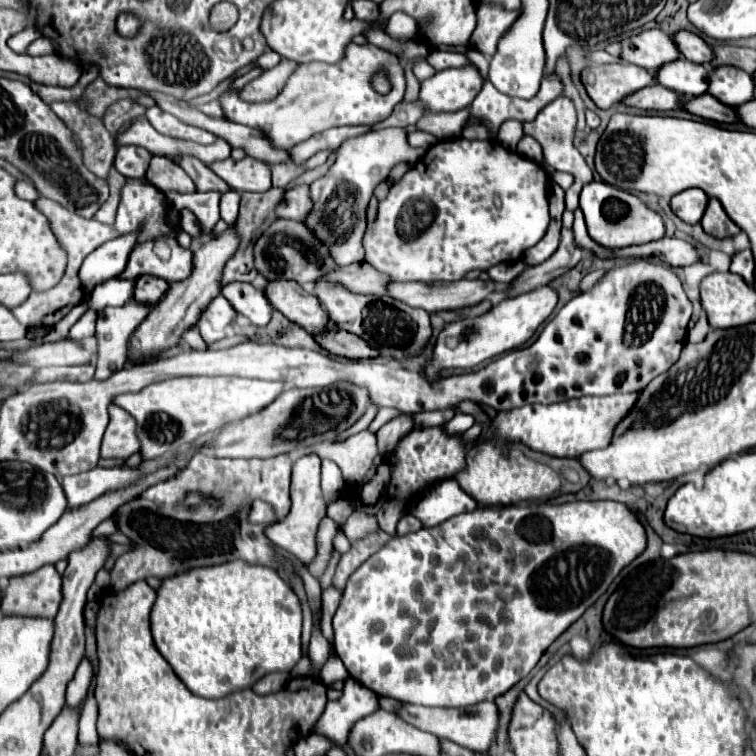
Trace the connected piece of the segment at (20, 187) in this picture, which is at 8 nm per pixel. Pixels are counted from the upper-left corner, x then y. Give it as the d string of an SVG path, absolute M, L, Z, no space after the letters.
M16 180L16 188L14 188L14 192L16 192L20 198L30 200L30 202L34 202L34 200L38 198L38 192L36 192L34 184L28 182L28 180Z

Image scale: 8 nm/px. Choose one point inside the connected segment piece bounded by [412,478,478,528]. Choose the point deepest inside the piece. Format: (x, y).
(444, 500)

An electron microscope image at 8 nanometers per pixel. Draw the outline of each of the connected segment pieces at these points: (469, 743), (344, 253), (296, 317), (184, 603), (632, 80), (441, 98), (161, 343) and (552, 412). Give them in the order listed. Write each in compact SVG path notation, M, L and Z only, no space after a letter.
M478 702L474 706L468 706L468 708L428 708L428 706L416 706L416 704L402 704L398 716L424 730L424 732L430 732L430 734L436 734L438 738L446 738L446 740L452 740L464 748L470 748L470 750L478 750L478 752L486 752L488 746L492 744L494 736L496 736L496 728L498 728L498 710L496 710L496 704L494 702Z
M382 128L366 132L364 136L348 138L336 152L336 160L330 170L312 182L312 202L314 208L306 216L306 224L316 232L324 244L330 246L332 258L340 266L348 266L364 260L362 238L366 232L366 206L372 198L374 188L384 182L390 170L400 162L416 162L424 150L412 148L406 138L406 128Z
M272 280L264 288L264 296L268 302L282 312L288 320L298 322L310 334L328 330L328 314L320 306L318 298L306 292L292 280Z
M244 560L192 568L162 580L150 612L152 638L176 676L202 698L224 698L230 692L252 688L266 672L290 672L300 660L302 610L292 588L270 566L248 564Z
M600 64L586 66L580 72L580 80L598 108L610 108L618 104L624 96L648 86L656 84L652 72L632 66L632 64Z
M476 64L446 68L420 84L420 102L428 112L456 112L472 104L484 78Z
M230 224L224 232L210 236L210 240L206 240L202 246L198 246L194 250L192 274L186 280L172 282L168 292L162 296L162 300L156 306L152 306L152 312L144 318L144 322L132 334L130 346L128 346L128 354L132 358L152 356L156 352L162 352L170 346L180 344L180 334L184 332L184 328L194 326L200 312L204 310L204 304L208 304L208 300L212 300L212 296L220 294L222 270L224 270L226 262L236 254L238 244L240 244L240 236L236 232L236 226Z
M638 392L614 394L614 396L584 396L580 400L566 400L558 404L528 404L508 412L498 412L492 420L490 436L500 440L516 440L530 446L536 452L550 456L582 456L584 452L606 448L612 442L614 428L636 404Z

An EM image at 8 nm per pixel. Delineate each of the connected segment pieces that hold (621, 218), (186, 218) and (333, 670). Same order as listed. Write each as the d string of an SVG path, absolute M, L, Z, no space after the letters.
M590 182L582 188L580 210L584 212L590 238L610 250L632 246L632 244L646 244L652 240L660 240L664 236L662 218L654 210L650 210L640 198L620 188L608 186L604 182Z
M180 210L180 216L182 216L182 220L180 220L180 228L182 230L186 230L192 238L198 238L200 236L200 226L198 226L198 220L196 220L196 216L190 212L190 210Z
M330 653L330 656L320 672L320 680L325 685L330 685L338 680L346 680L349 677L348 671L340 658Z

